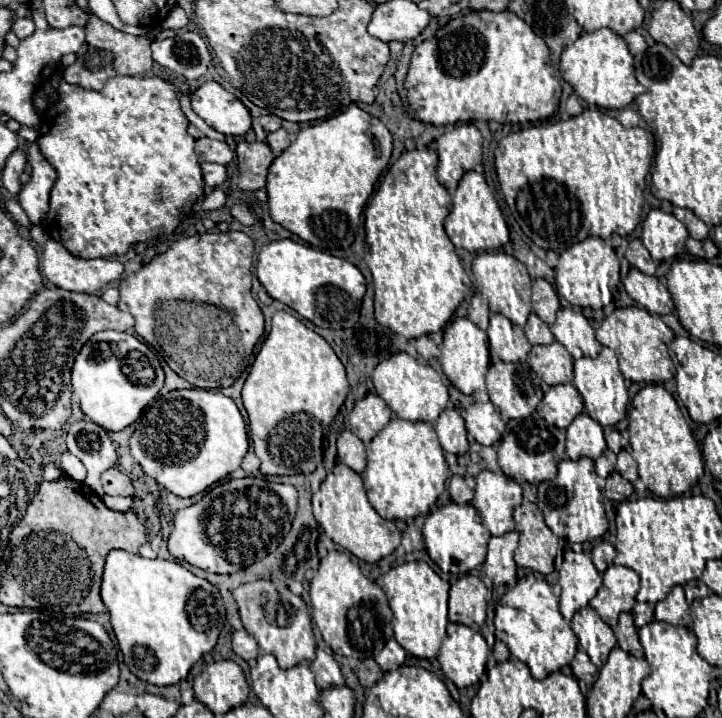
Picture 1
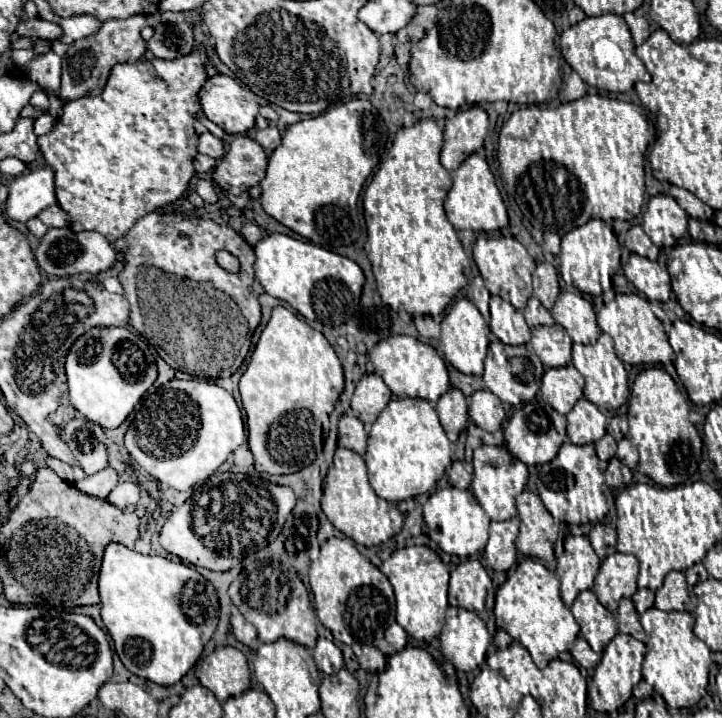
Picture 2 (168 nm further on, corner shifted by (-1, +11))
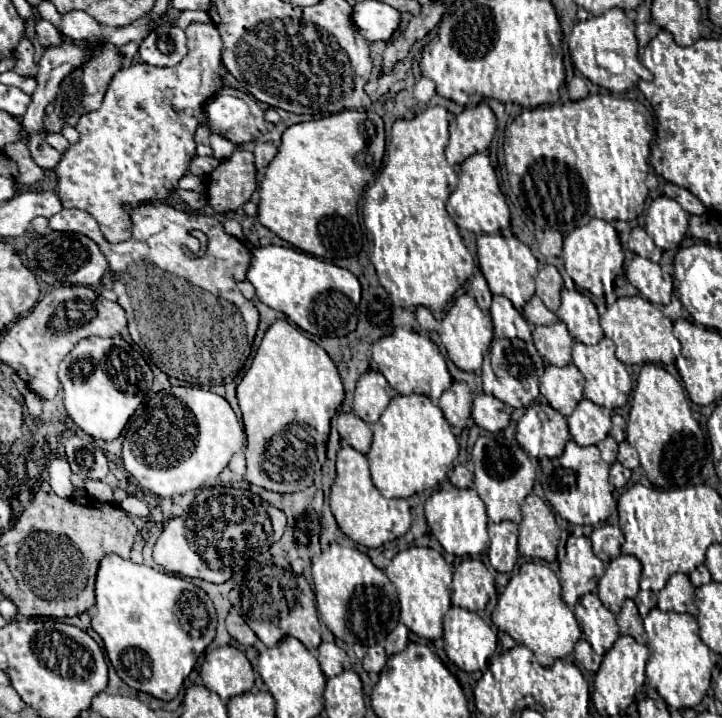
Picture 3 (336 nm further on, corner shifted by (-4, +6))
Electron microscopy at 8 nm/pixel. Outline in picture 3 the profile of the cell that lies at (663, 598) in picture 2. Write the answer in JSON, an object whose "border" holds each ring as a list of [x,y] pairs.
{"border":[[[678,572],[668,578],[666,586],[658,594],[658,608],[664,612],[688,612],[692,616],[698,614],[694,604],[694,586],[686,574]]]}

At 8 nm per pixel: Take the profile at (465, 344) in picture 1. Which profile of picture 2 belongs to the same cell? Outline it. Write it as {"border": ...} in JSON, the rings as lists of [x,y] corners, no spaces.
{"border":[[[459,299],[441,321],[441,351],[445,359],[465,375],[481,375],[489,349],[489,323],[469,299]]]}

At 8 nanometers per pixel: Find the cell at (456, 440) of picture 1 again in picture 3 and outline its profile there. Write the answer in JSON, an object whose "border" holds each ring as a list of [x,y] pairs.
{"border":[[[452,382],[452,386],[440,396],[438,404],[452,426],[466,428],[472,410],[472,390],[466,382]]]}

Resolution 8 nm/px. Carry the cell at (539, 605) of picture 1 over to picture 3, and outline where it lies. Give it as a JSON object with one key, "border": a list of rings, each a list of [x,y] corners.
{"border":[[[526,562],[516,574],[512,574],[492,612],[492,622],[498,630],[510,634],[518,644],[528,646],[542,666],[550,666],[554,660],[568,656],[582,636],[574,612],[560,596],[560,582],[556,574],[548,566],[536,562]]]}

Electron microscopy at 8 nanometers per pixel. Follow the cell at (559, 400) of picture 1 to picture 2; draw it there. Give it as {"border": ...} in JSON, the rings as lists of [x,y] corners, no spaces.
{"border":[[[573,365],[547,369],[541,379],[541,395],[555,411],[567,415],[583,397],[583,377]]]}

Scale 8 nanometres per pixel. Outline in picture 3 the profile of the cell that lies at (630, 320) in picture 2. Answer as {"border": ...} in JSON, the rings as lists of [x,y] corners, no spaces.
{"border":[[[628,296],[628,298],[618,298],[613,305],[607,307],[606,313],[600,317],[600,323],[604,330],[604,335],[614,340],[616,344],[616,358],[624,364],[672,364],[681,356],[681,344],[673,335],[673,322],[661,311],[658,304],[650,304],[642,296]]]}

